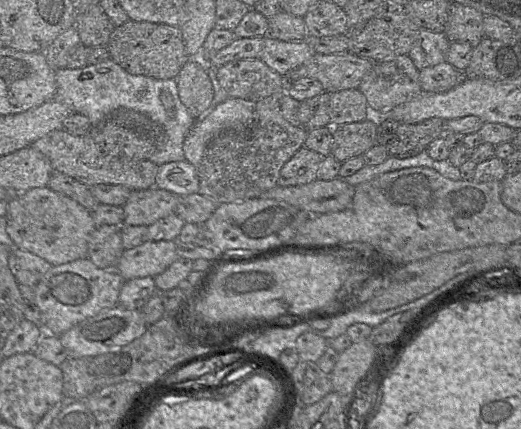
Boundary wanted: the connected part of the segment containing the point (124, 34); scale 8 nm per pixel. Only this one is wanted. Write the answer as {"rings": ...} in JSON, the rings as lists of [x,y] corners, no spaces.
{"rings":[[[128,20],[114,28],[106,48],[110,59],[129,74],[160,80],[175,79],[189,60],[181,28],[161,23]]]}

